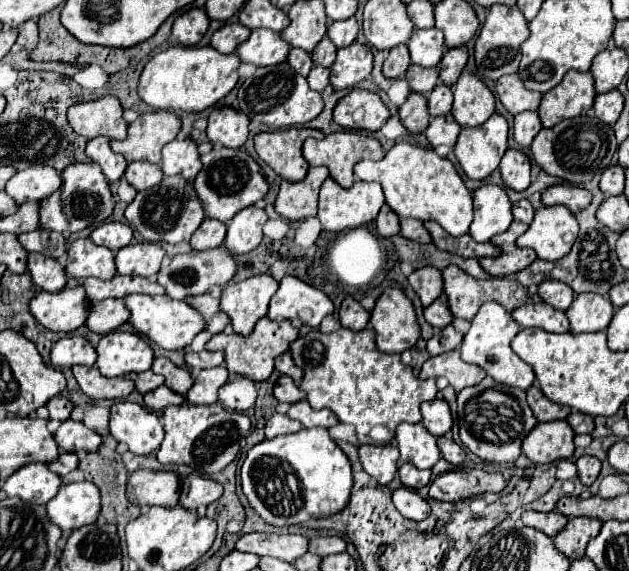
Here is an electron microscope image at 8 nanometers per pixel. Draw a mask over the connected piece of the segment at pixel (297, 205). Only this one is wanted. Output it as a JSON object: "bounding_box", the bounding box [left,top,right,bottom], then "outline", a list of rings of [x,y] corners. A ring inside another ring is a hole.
{"bounding_box":[275,167,329,221],"outline":[[[309,167],[309,173],[303,181],[291,183],[281,181],[281,189],[277,193],[275,211],[287,221],[301,221],[317,215],[317,193],[323,181],[329,177],[325,167]]]}

